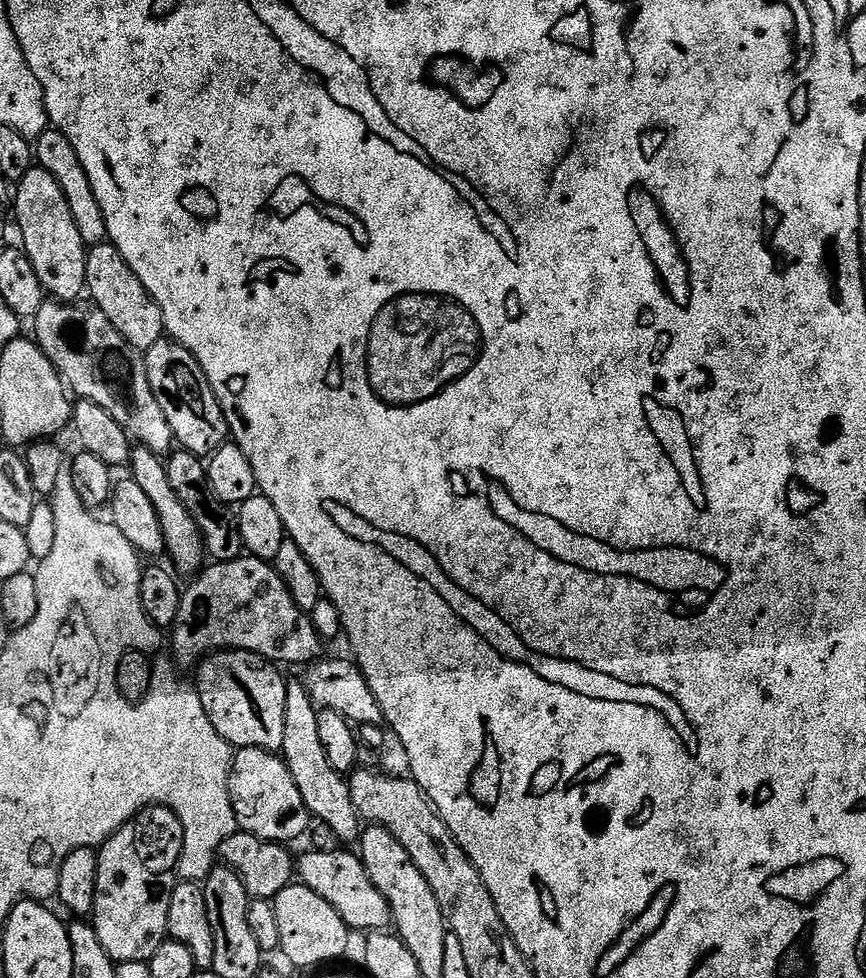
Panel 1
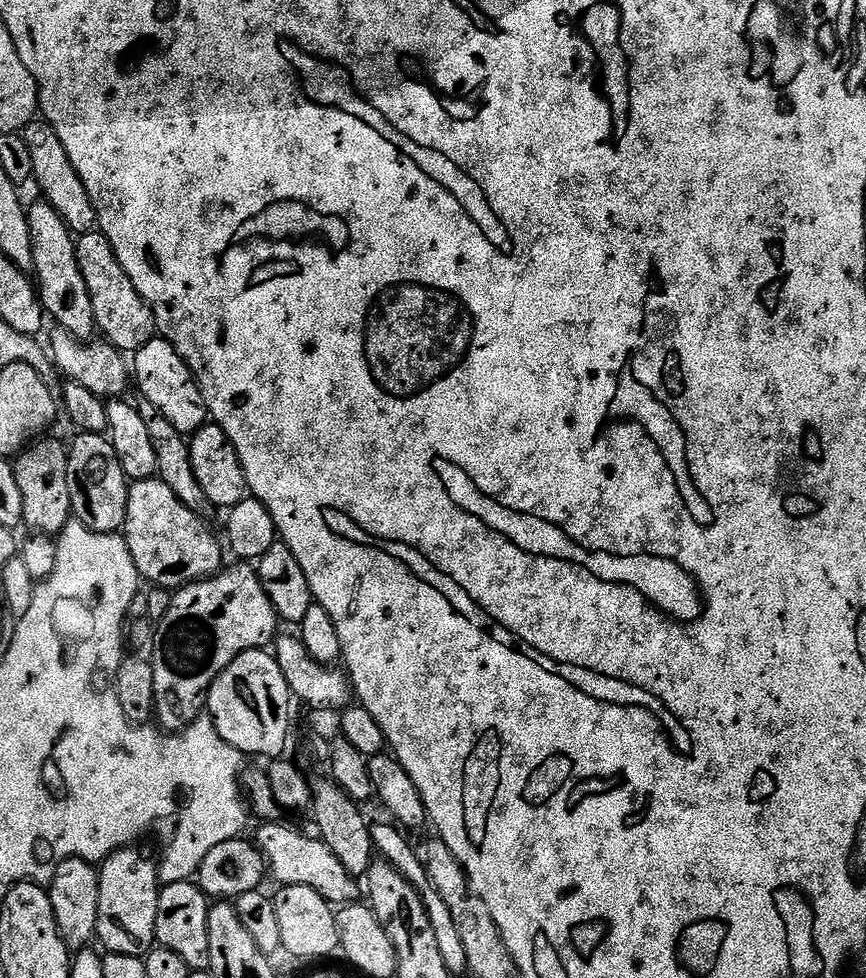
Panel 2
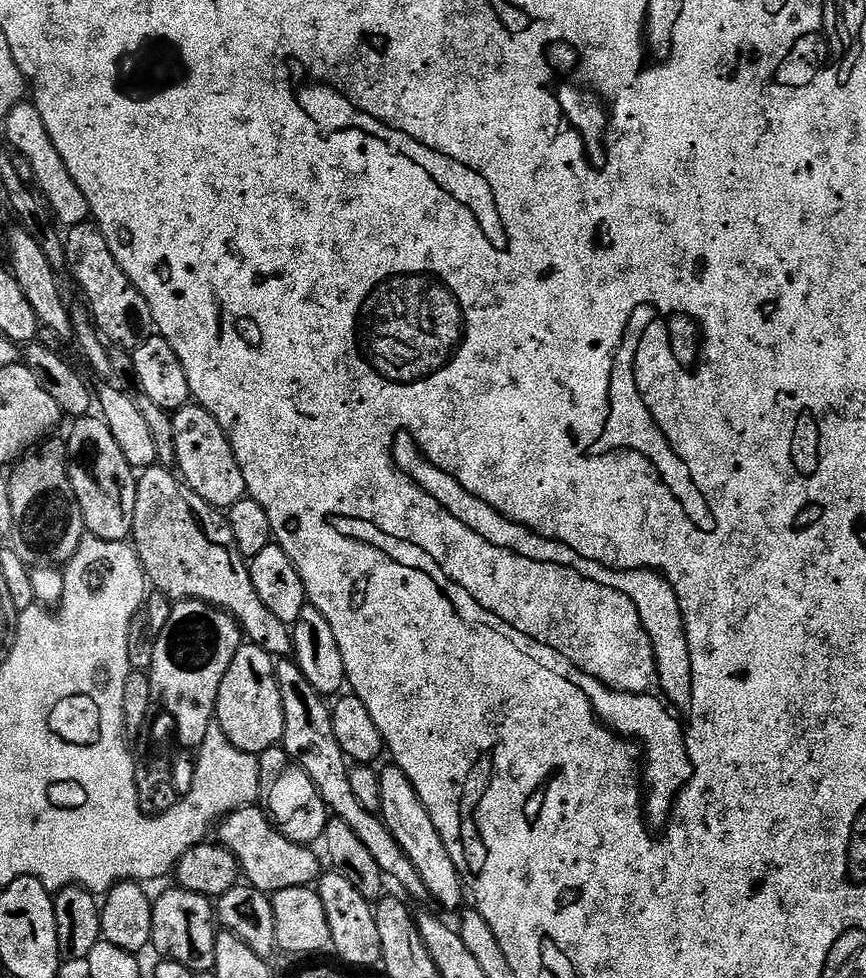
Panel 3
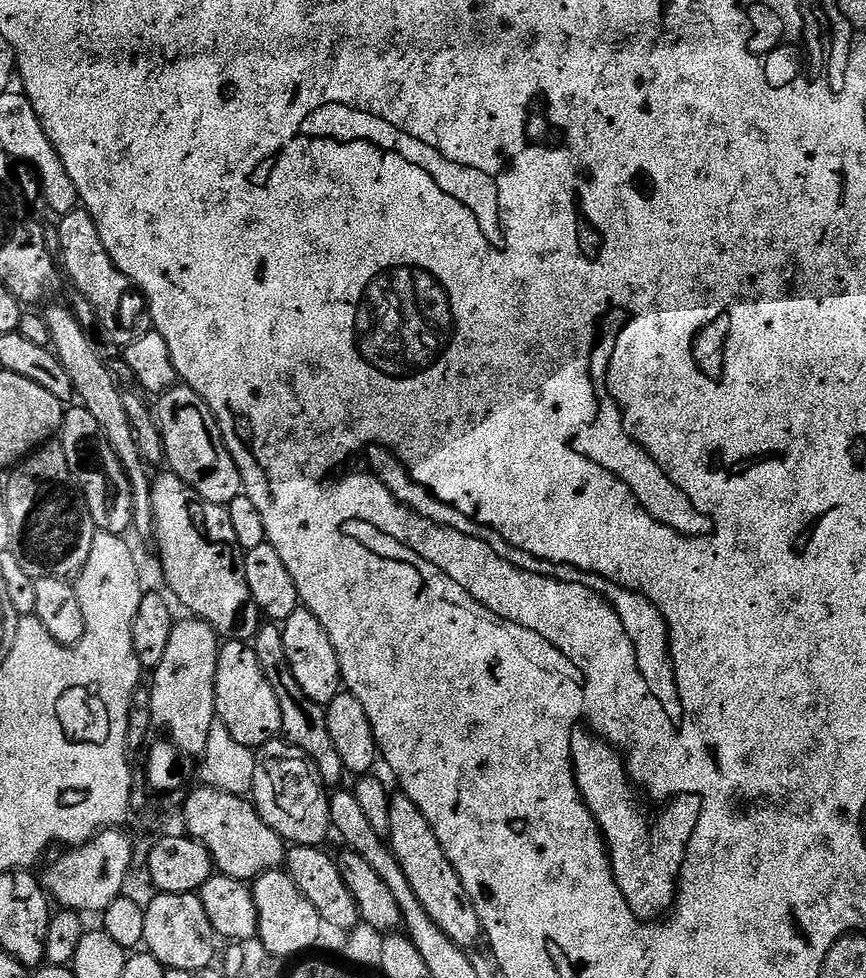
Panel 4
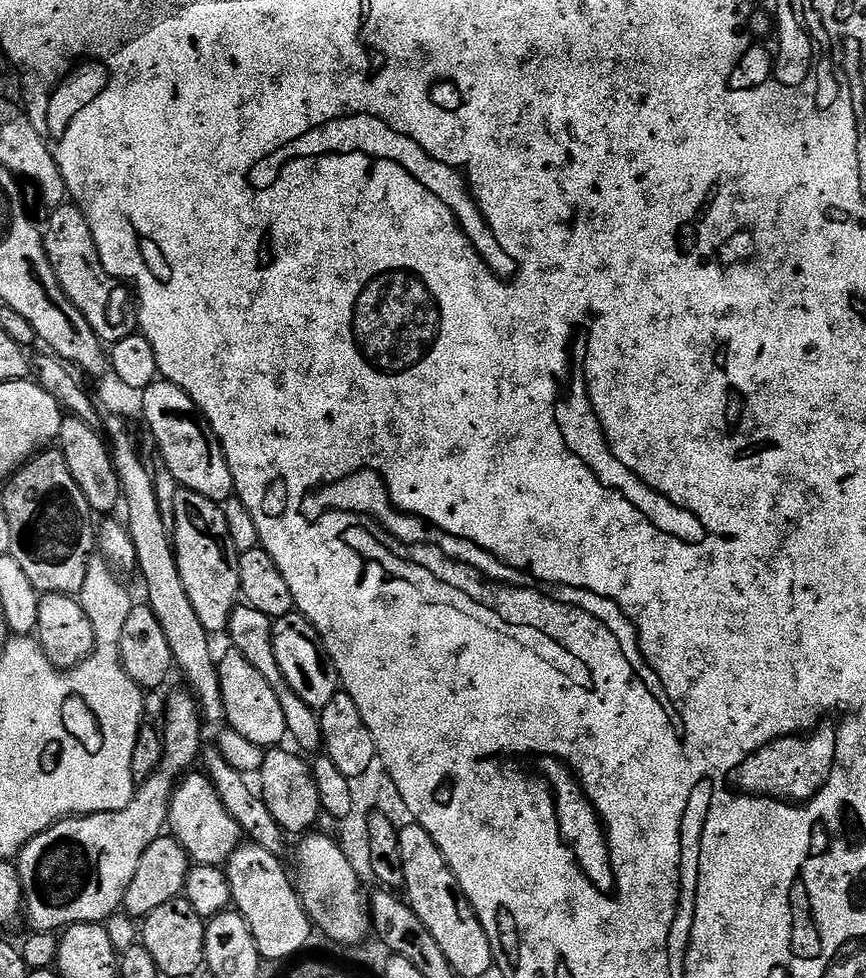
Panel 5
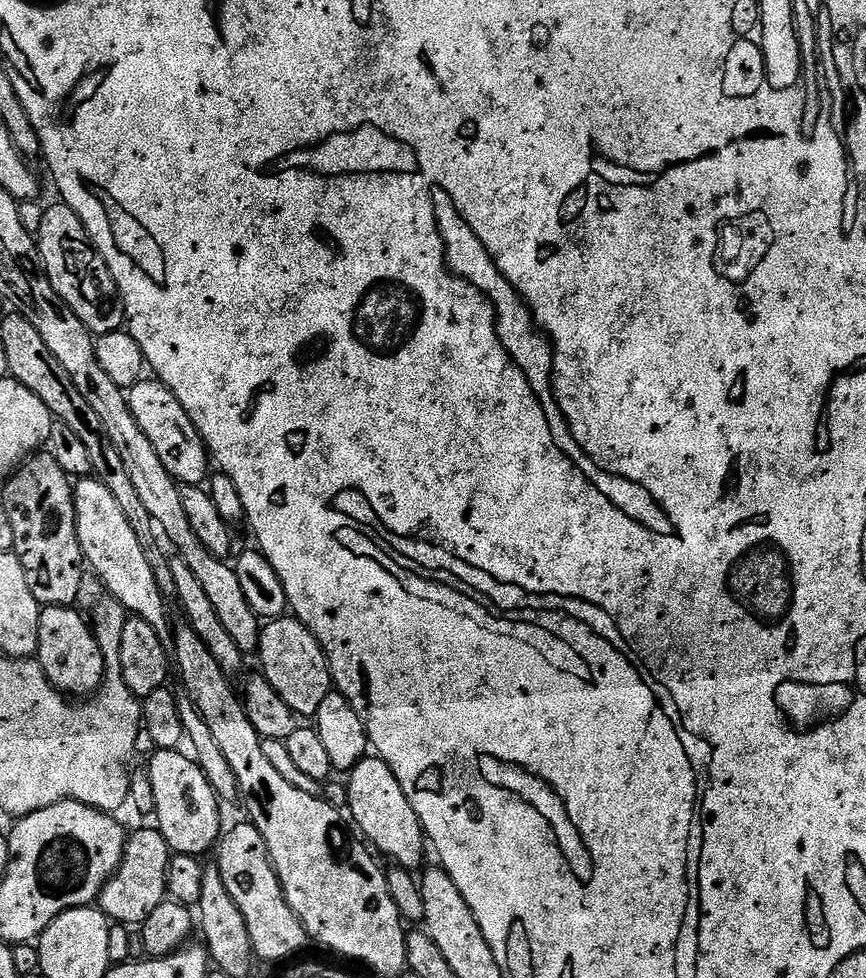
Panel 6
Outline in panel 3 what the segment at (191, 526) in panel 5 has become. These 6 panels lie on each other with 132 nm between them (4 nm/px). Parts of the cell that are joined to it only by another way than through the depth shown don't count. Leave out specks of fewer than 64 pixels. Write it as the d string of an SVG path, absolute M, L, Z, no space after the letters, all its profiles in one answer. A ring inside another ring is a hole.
M153 466L139 473L134 502L134 526L130 540L140 556L144 575L155 591L173 602L201 600L213 604L215 608L221 608L229 616L234 617L241 633L251 643L266 650L266 654L273 658L288 658L293 655L292 629L289 625L283 624L275 614L270 614L262 598L258 598L258 590L254 590L254 582L248 573L248 564L245 556L239 552L227 515L221 509L214 508L202 498L198 498L198 494L194 494L194 490L189 488L175 471L167 467Z

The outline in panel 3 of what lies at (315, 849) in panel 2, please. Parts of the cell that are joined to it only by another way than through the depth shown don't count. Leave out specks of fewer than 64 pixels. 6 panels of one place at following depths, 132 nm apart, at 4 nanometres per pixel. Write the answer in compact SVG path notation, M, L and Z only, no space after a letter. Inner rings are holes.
M263 807L239 808L220 821L219 831L219 843L231 850L240 863L243 879L259 892L275 894L291 888L307 888L315 885L322 875L320 860L311 852L313 849L303 844L295 844L283 836Z

